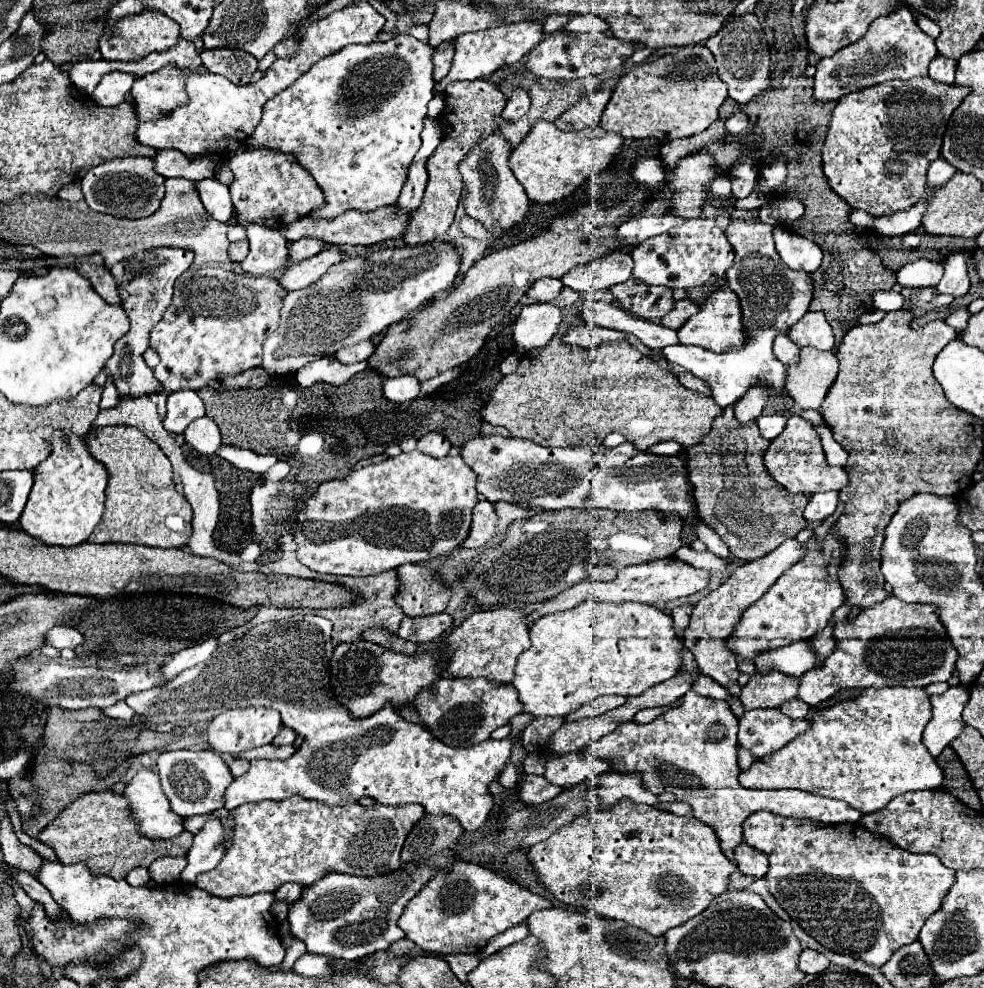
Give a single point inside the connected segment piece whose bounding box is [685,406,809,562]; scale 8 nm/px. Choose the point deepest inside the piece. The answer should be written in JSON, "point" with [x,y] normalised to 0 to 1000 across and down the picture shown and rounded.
{"point":[747,501]}

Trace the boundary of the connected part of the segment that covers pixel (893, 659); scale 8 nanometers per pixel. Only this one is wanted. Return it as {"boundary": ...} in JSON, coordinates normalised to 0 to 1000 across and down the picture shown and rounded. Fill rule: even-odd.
{"boundary":[[[903,603],[899,609],[893,609],[871,621],[869,628],[859,628],[849,634],[849,660],[838,668],[834,676],[826,676],[812,686],[812,709],[820,711],[824,717],[830,717],[845,704],[861,696],[897,696],[897,694],[930,694],[940,696],[948,690],[962,690],[971,680],[973,658],[966,656],[966,648],[952,623],[950,611],[924,611]]]}

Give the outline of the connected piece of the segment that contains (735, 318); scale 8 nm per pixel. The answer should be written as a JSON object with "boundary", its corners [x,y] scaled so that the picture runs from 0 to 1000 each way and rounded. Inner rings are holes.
{"boundary":[[[731,291],[727,294],[718,306],[712,308],[712,316],[708,320],[702,320],[690,334],[690,346],[692,348],[704,348],[712,350],[725,356],[735,356],[743,350],[753,350],[757,346],[755,338],[755,328],[753,328],[753,312],[751,312],[751,302],[741,294],[741,291]]]}

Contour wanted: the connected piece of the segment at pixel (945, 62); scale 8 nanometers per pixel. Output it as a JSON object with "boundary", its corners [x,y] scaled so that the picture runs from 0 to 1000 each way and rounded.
{"boundary":[[[952,57],[952,61],[948,61],[946,67],[944,67],[944,79],[948,79],[950,83],[956,83],[956,85],[968,85],[971,65],[973,63],[966,61],[966,59]]]}

